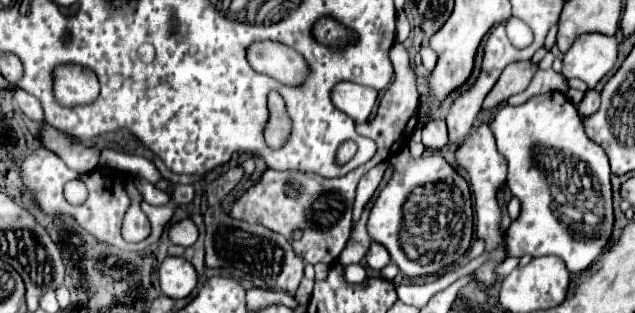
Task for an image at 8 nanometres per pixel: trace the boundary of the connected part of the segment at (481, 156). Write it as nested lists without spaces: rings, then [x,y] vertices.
[[[481,125],[475,133],[471,133],[459,147],[457,147],[457,163],[463,171],[467,171],[469,181],[471,181],[471,189],[475,195],[475,233],[477,237],[487,241],[487,249],[493,249],[501,243],[501,233],[499,233],[499,219],[501,219],[501,211],[499,205],[495,201],[495,191],[499,187],[499,183],[505,181],[507,177],[507,163],[505,159],[499,155],[497,147],[495,147],[495,139],[493,133],[489,131],[489,125]]]

